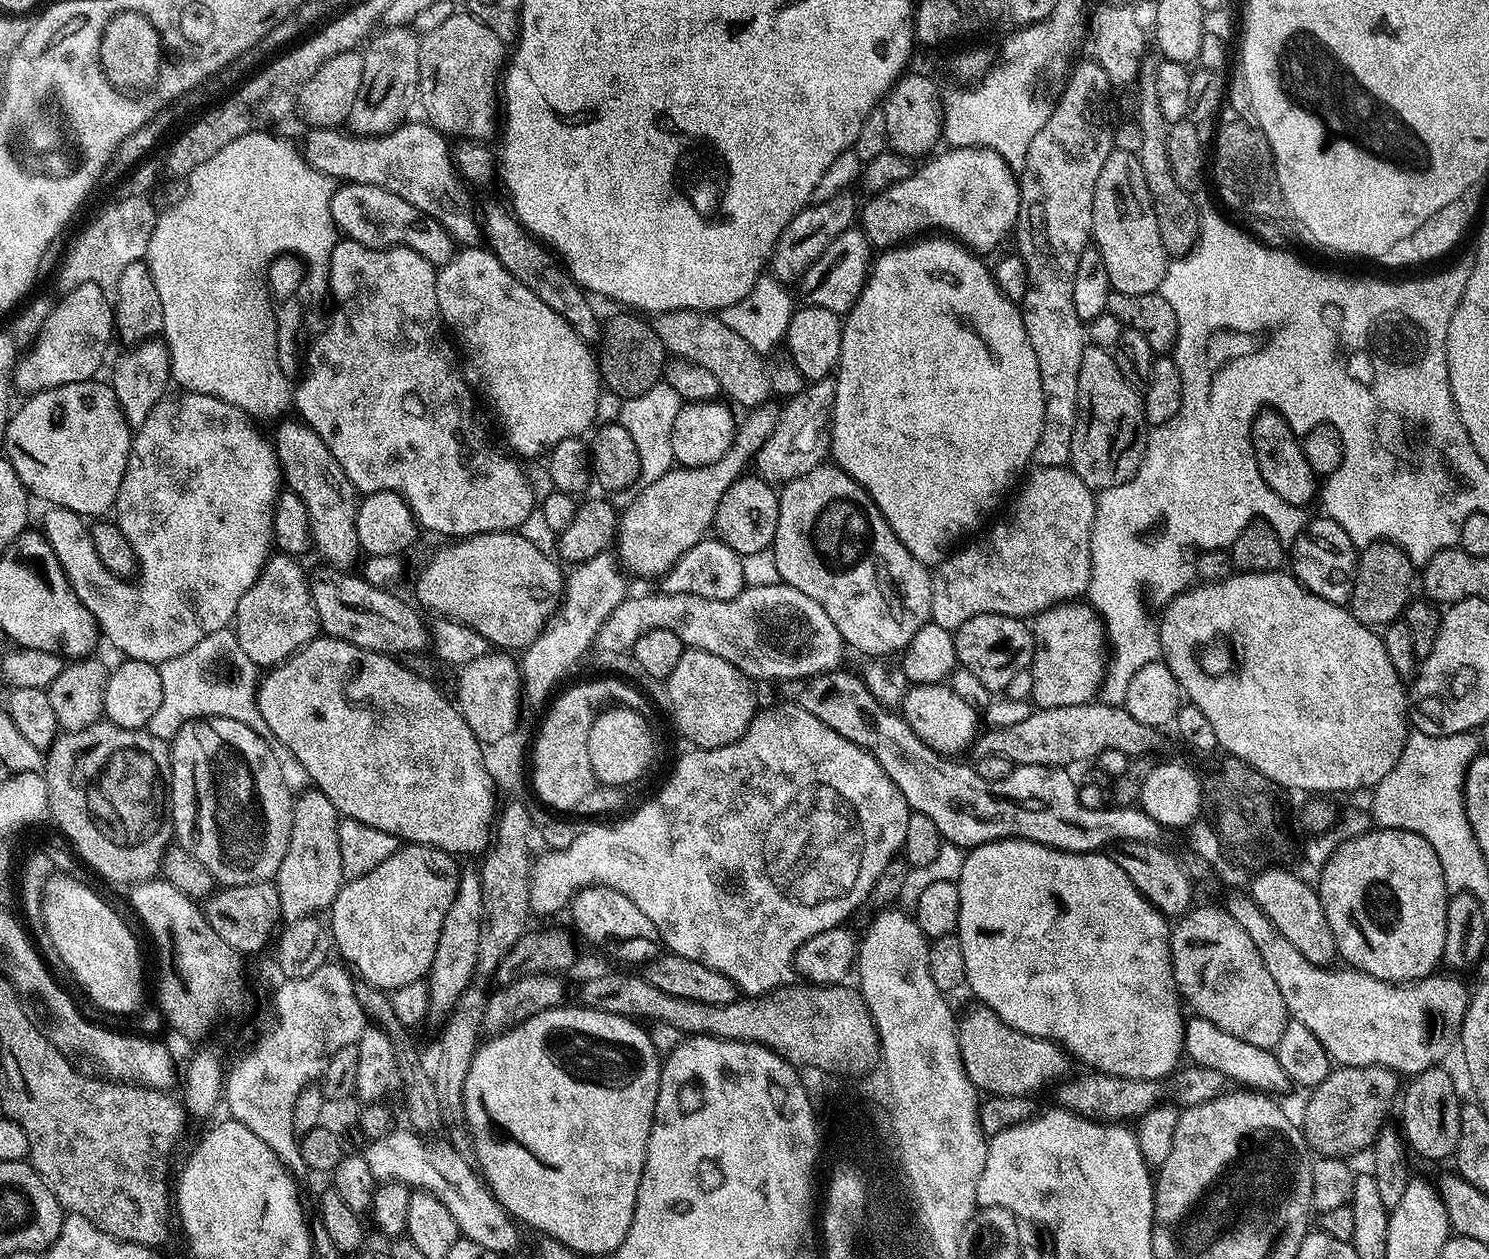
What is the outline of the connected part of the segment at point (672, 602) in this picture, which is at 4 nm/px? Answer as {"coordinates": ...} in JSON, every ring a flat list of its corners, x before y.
{"coordinates":[[783,582,770,586,745,587,733,600,702,598,698,594,670,594,663,590,649,596,629,594,612,611,598,630,595,651,604,656,631,653,634,642,650,630,674,630,688,648,701,648,742,670,753,681,801,680,841,667,846,653,838,626,830,622,830,614,806,598,802,590,794,590]]}

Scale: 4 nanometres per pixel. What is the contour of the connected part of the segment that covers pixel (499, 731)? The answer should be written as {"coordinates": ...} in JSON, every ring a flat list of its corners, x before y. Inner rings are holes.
{"coordinates":[[490,650,482,658,463,665,459,669,460,677,456,680,454,703,460,709,466,726,475,734,481,744,497,741,506,734,517,731,522,709,522,685,520,665,511,660,504,650]]}

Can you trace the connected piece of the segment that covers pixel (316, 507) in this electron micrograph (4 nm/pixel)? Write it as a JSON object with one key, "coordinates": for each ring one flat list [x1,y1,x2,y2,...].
{"coordinates":[[294,418,287,420,277,423,279,425,274,432,274,438,272,437,272,445,280,462,283,481,289,491,299,494,303,505,306,506,315,551,318,550,329,567,337,570,351,569,352,564,355,561,357,563,361,555,357,532,357,506,359,504,357,490,340,467,336,466,334,454,330,453,329,448,322,442,321,436,303,421]]}

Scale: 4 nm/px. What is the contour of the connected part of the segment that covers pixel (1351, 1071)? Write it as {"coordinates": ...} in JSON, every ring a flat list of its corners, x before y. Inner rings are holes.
{"coordinates":[[1336,1066,1328,1077,1307,1093,1302,1131,1308,1147,1317,1157,1352,1158,1363,1148,1371,1149,1381,1128,1385,1127,1388,1111,1393,1111,1402,1088,1402,1080,1390,1068,1370,1066]]}

